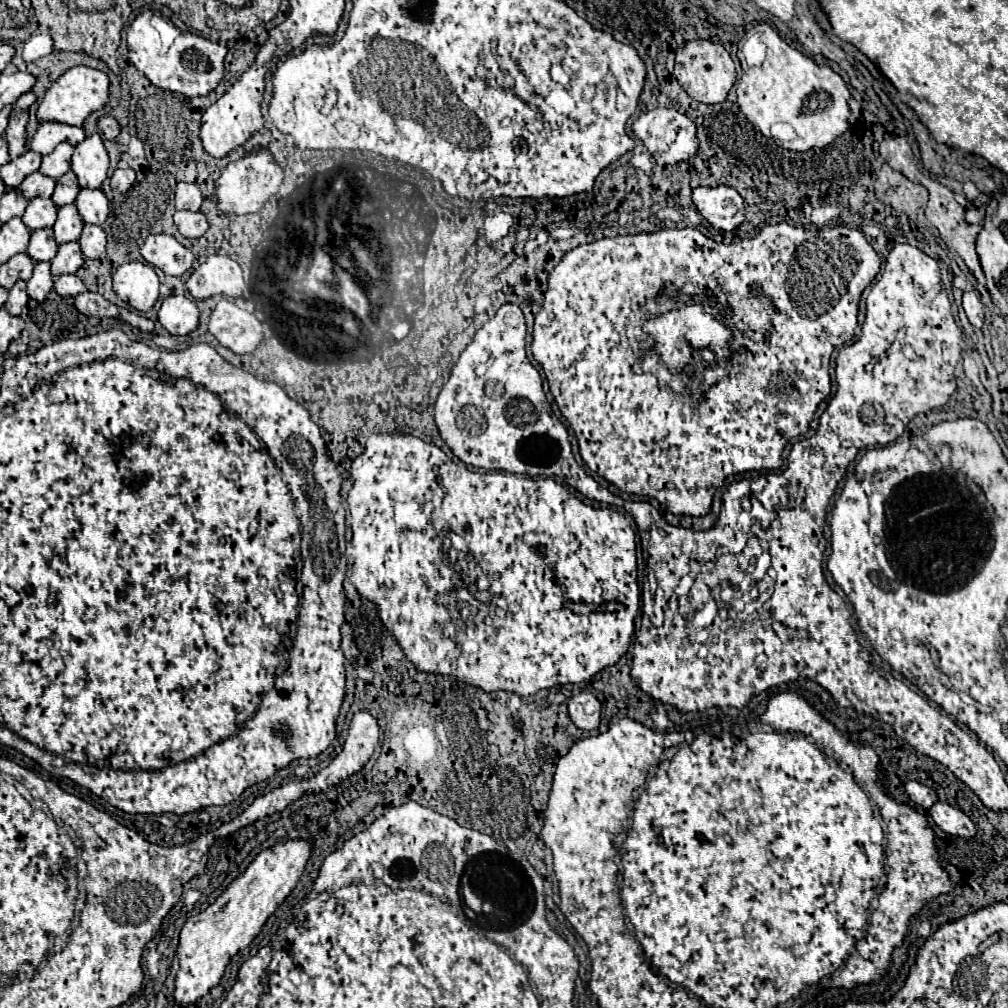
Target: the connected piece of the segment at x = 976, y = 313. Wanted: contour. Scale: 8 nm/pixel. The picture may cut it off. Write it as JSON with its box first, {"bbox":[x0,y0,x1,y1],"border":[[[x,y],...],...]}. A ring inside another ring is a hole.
{"bbox":[962,292,984,328],"border":[[[964,292],[962,306],[964,306],[964,312],[966,312],[970,324],[974,328],[982,328],[982,324],[984,324],[984,306],[980,302],[980,296],[976,292]]]}

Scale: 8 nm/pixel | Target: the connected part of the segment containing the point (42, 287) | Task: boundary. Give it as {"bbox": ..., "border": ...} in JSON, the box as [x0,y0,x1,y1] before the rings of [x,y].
{"bbox":[26,262,52,302],"border":[[[36,262],[34,266],[34,276],[26,284],[26,292],[32,300],[42,302],[46,294],[52,290],[52,274],[50,274],[50,264],[48,262]]]}

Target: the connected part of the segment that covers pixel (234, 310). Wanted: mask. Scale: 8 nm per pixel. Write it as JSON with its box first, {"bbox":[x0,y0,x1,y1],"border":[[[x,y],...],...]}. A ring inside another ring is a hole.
{"bbox":[208,298,262,354],"border":[[[222,298],[208,322],[208,332],[234,354],[252,354],[262,342],[262,324],[258,318],[236,306],[232,300]]]}

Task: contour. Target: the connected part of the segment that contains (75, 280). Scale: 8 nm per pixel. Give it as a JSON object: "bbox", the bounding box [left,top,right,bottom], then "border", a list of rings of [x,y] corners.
{"bbox":[54,274,86,298],"border":[[[66,274],[66,276],[56,276],[54,278],[54,292],[62,298],[78,296],[84,290],[86,288],[84,288],[84,284],[80,282],[80,278],[76,274]]]}

